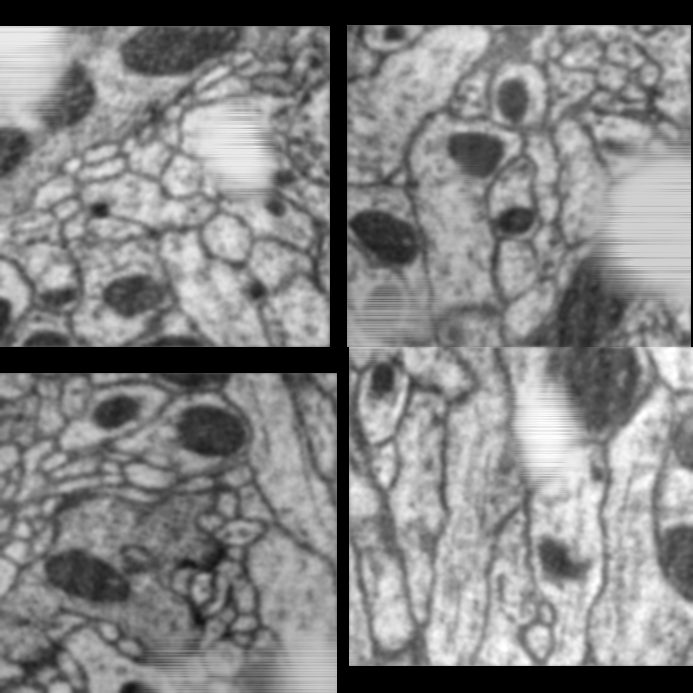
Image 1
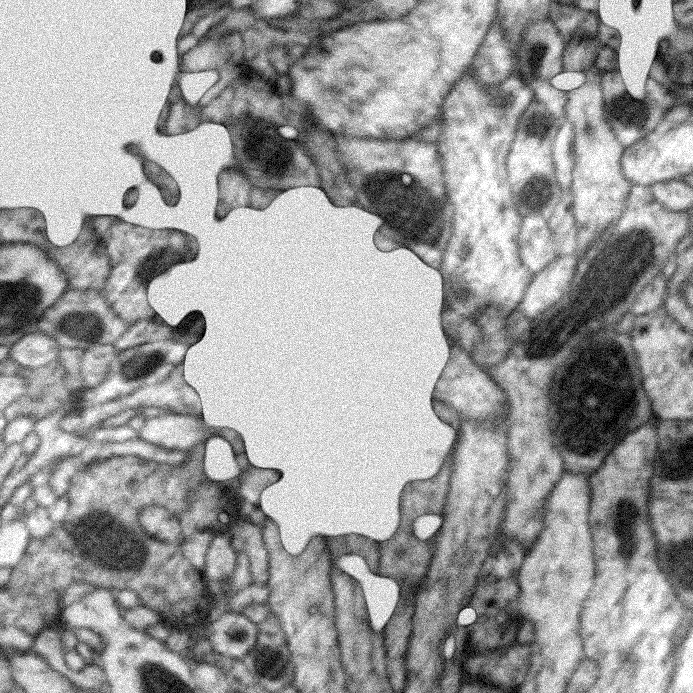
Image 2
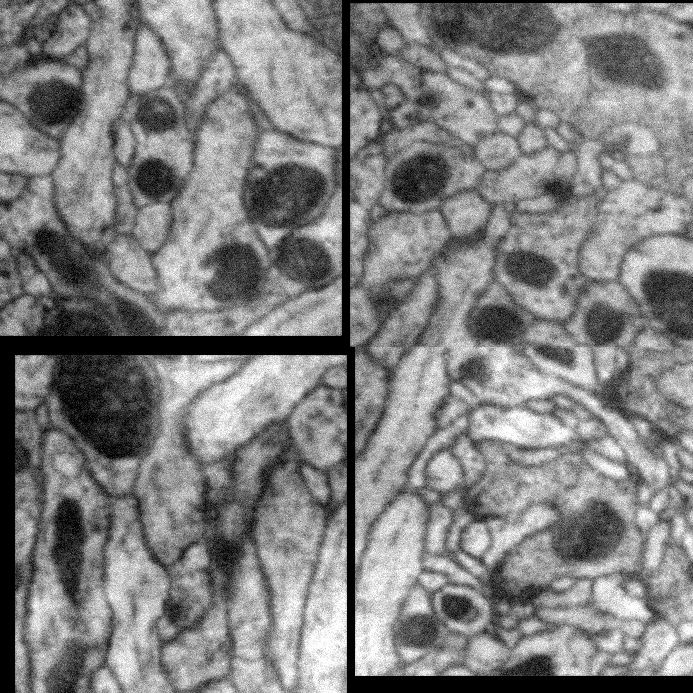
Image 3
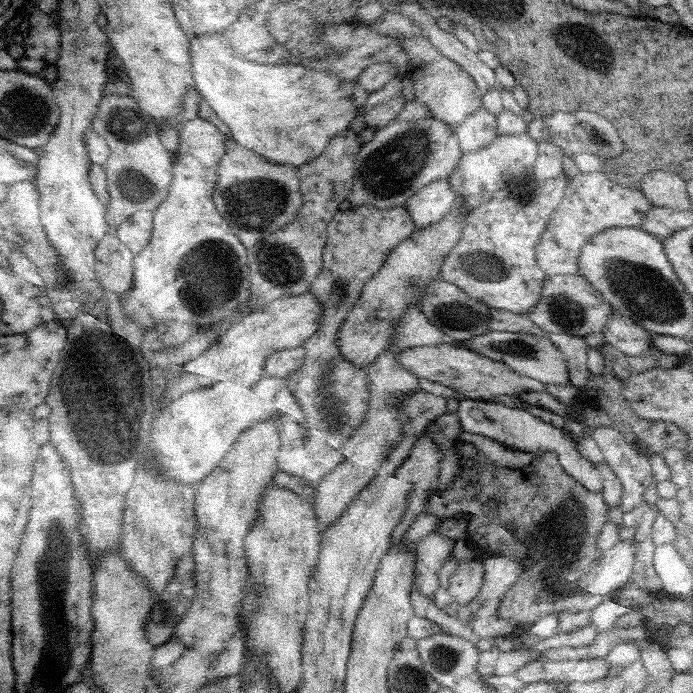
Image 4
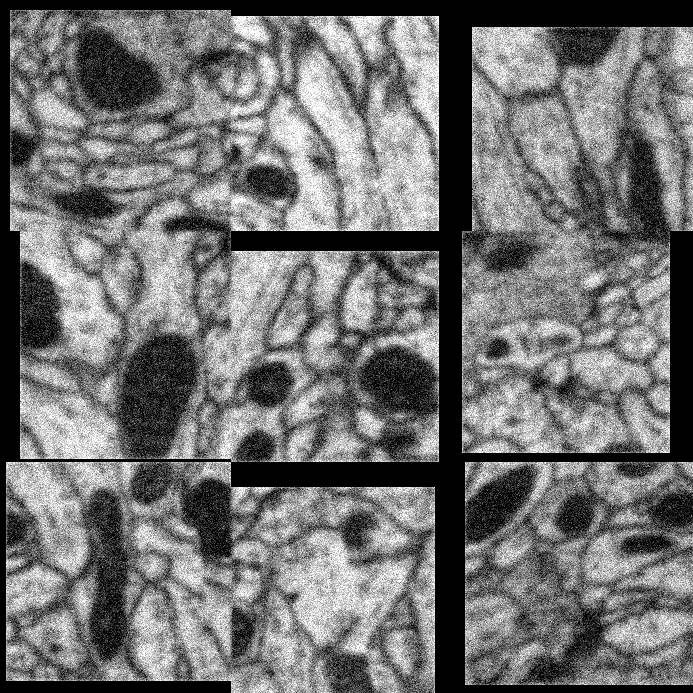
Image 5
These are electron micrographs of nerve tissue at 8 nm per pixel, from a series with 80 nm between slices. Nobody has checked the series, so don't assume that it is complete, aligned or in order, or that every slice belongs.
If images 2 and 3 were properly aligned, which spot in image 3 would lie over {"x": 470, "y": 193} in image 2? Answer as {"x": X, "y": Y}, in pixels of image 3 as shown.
{"x": 229, "y": 176}

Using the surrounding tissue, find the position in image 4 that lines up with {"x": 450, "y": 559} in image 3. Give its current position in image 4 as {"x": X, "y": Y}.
{"x": 443, "y": 607}

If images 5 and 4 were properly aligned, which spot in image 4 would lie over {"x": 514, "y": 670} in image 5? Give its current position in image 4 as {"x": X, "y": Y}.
{"x": 622, "y": 451}

